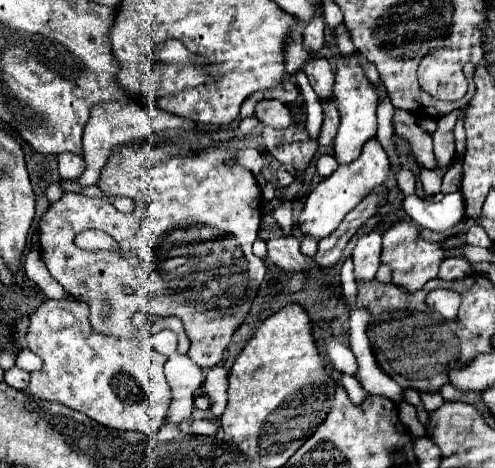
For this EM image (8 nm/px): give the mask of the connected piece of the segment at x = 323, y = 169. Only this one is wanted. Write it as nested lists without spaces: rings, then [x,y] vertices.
[[[319,156],[319,160],[317,160],[317,172],[319,172],[319,176],[321,178],[327,178],[327,176],[331,176],[337,168],[339,168],[339,164],[337,164],[337,160],[333,158],[333,156]]]

